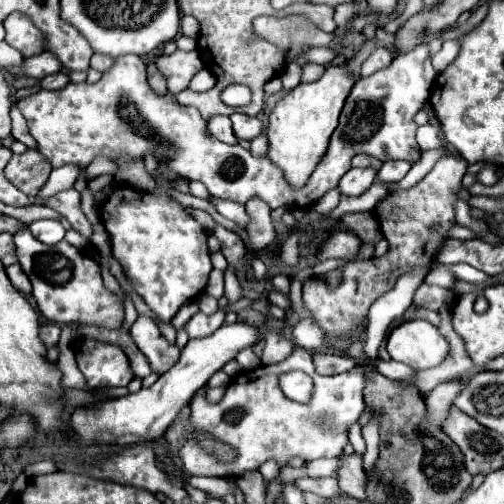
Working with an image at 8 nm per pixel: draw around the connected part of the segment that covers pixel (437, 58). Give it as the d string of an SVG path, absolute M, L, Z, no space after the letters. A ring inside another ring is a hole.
M456 40L444 42L442 50L432 56L432 66L434 66L434 70L436 70L436 72L442 72L442 70L456 58L456 54L458 54L458 42L456 42Z

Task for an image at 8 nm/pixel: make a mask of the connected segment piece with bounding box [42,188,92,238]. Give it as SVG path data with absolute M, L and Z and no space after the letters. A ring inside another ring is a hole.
M74 188L58 192L58 194L50 196L50 198L46 198L42 204L56 210L58 214L62 214L72 224L74 230L78 230L82 236L90 238L92 226L90 226L88 218L84 216L82 208L80 208L80 194Z

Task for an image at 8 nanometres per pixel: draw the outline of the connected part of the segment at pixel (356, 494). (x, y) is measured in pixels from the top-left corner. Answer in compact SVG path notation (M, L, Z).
M340 456L342 468L338 472L340 490L360 502L366 502L366 472L362 470L362 456Z

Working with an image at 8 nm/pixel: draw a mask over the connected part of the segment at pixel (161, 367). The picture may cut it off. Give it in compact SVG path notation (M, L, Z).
M138 316L138 320L130 328L130 336L148 358L152 370L158 374L164 374L166 370L170 370L180 358L178 346L170 344L160 334L156 322L150 316Z

